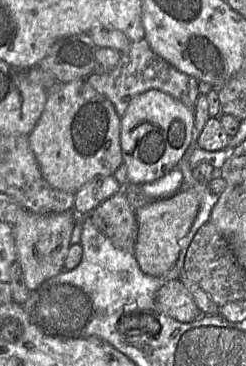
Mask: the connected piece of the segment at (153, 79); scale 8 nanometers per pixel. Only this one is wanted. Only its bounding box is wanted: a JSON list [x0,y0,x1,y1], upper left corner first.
[86,39,200,117]

